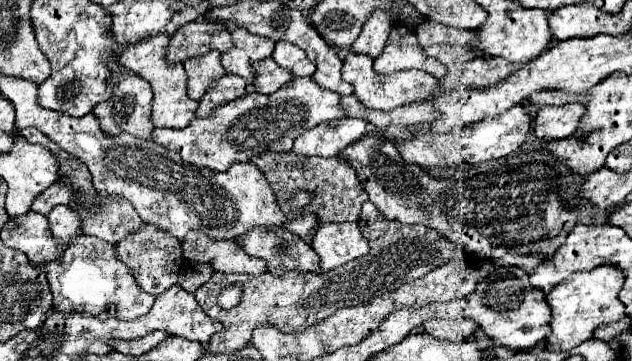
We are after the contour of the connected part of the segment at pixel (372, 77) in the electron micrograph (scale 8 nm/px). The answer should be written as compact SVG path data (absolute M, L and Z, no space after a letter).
M348 52L344 58L342 66L342 80L350 82L354 86L356 98L366 106L366 108L376 108L376 110L392 110L396 106L412 104L412 102L422 102L424 98L430 98L434 90L438 88L438 80L434 80L430 74L422 70L404 70L404 72L394 72L390 76L376 74L372 70L372 56L368 54L358 54L358 52Z

